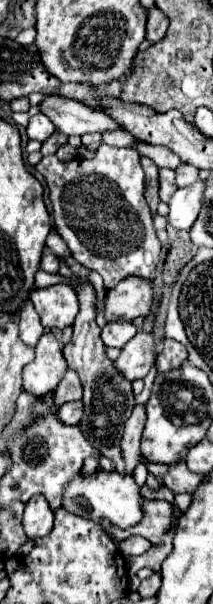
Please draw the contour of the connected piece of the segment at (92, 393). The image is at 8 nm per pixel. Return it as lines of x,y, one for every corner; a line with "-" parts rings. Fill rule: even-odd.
80,282
78,286
78,298
80,298
80,316
74,320
74,334
70,344
64,348
64,358
68,362
68,368
76,370
80,376
80,382
84,386
84,416
78,422
80,432
86,440
106,458
110,458
120,474
124,474
124,460
120,456
120,436
124,432
124,424
132,414
134,408
134,394
132,384
128,380
122,380
122,376
112,368
112,360
106,358
104,342
100,340
100,328
96,324
94,314
94,288
86,282

